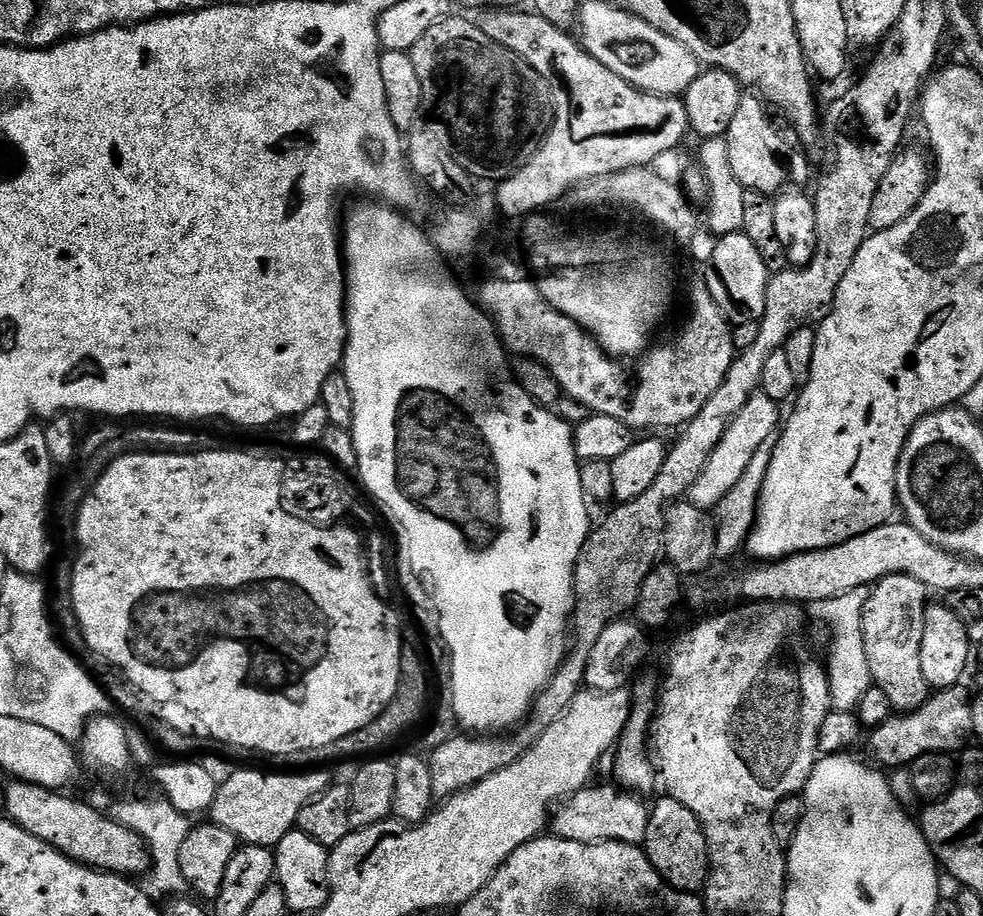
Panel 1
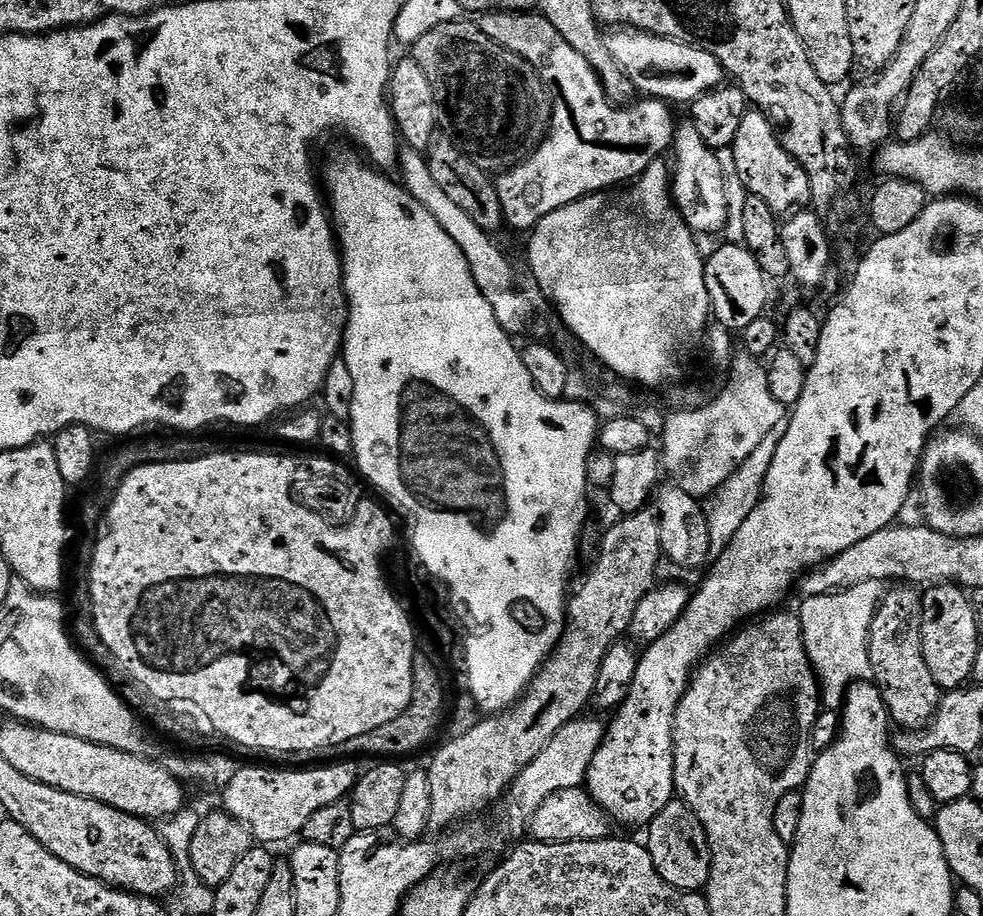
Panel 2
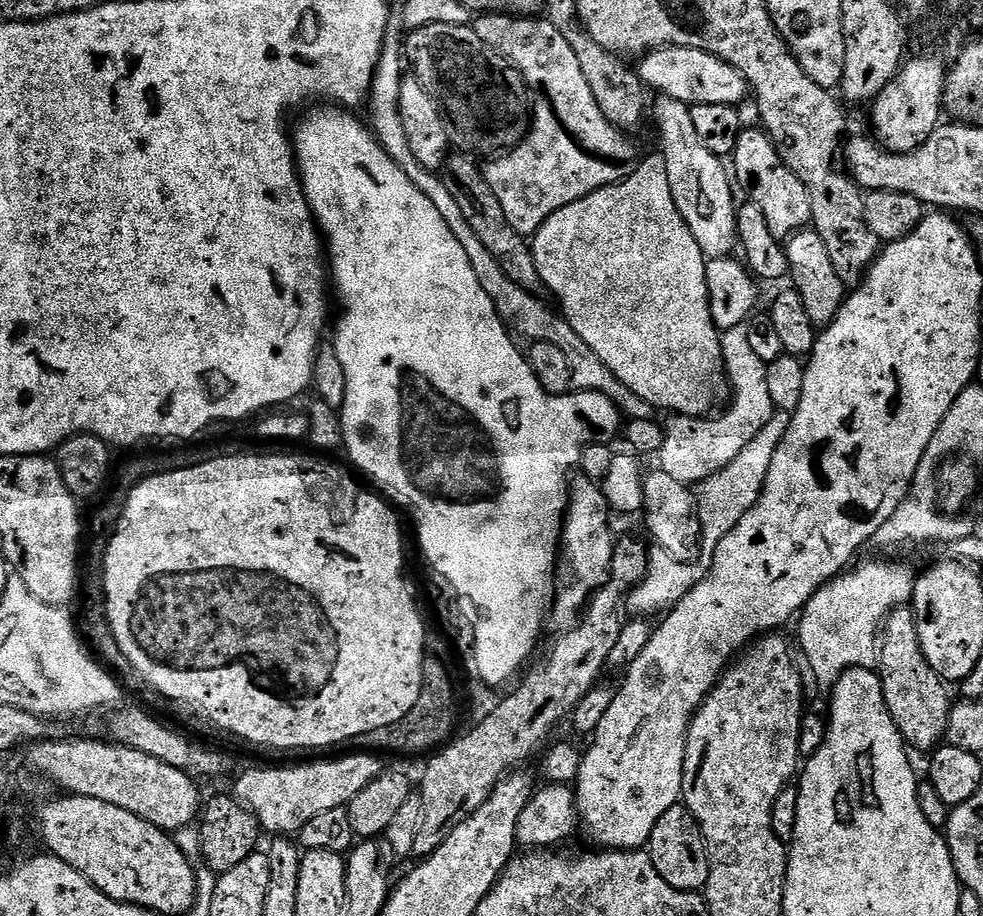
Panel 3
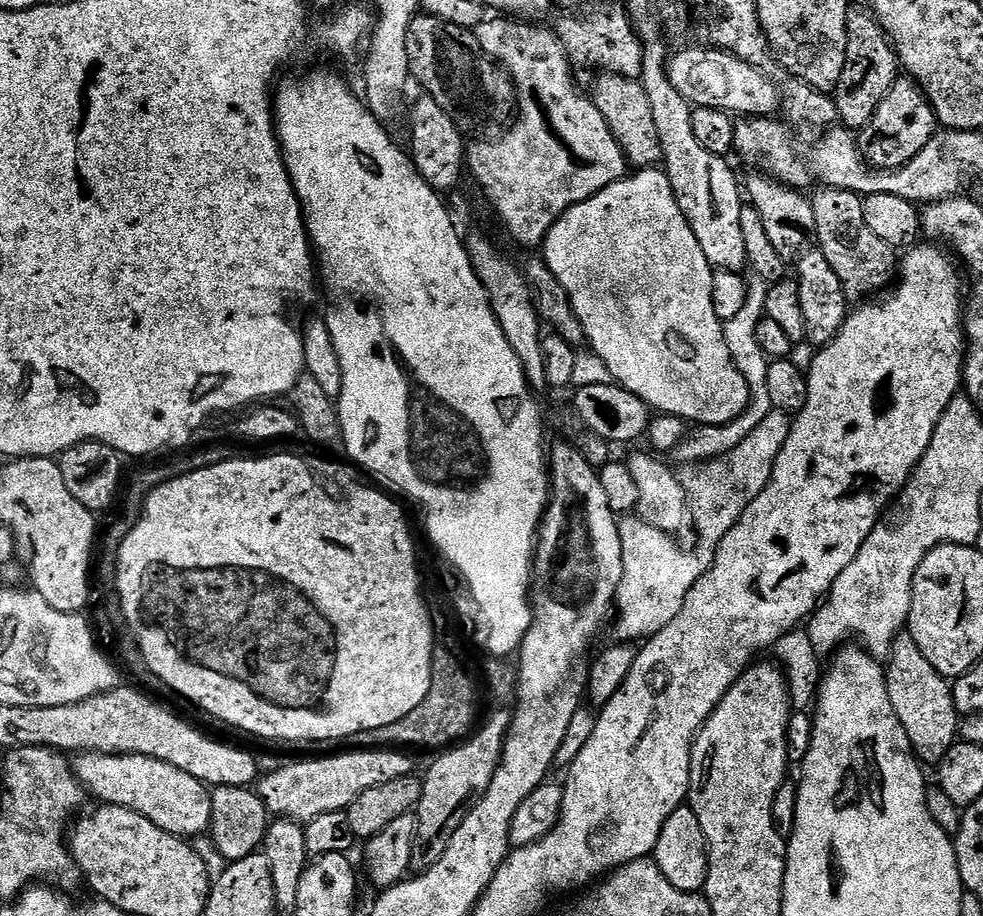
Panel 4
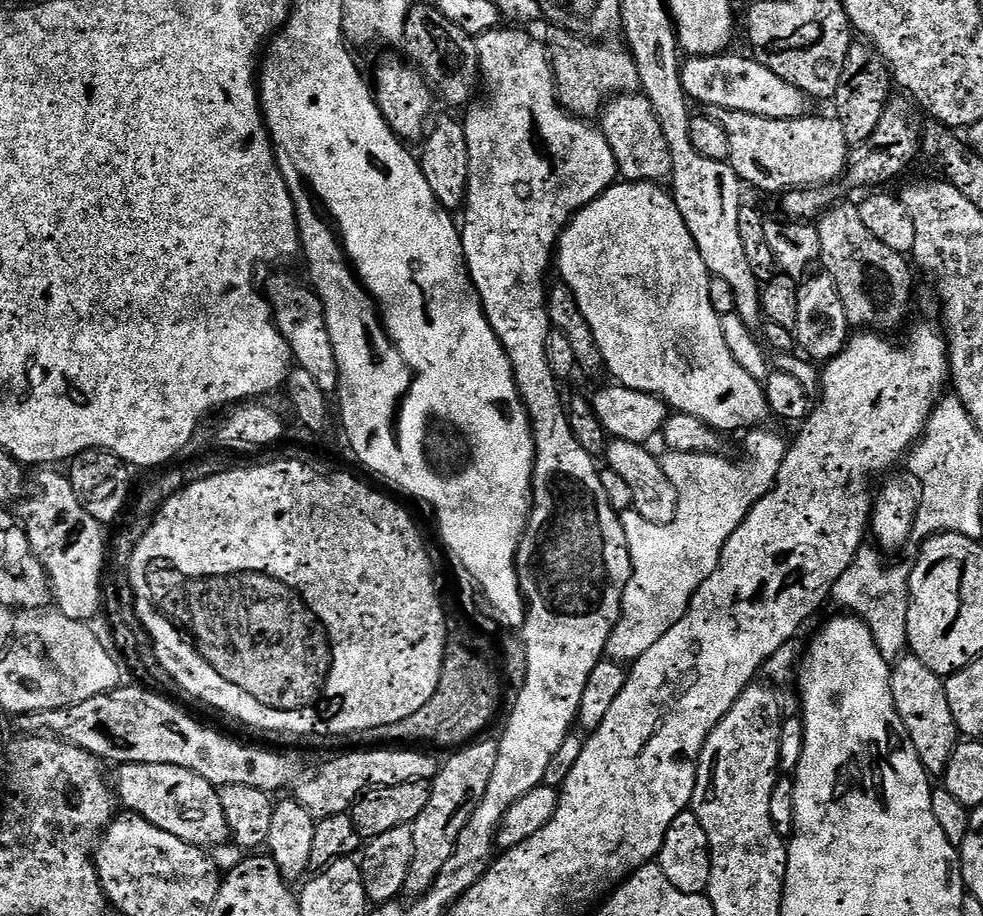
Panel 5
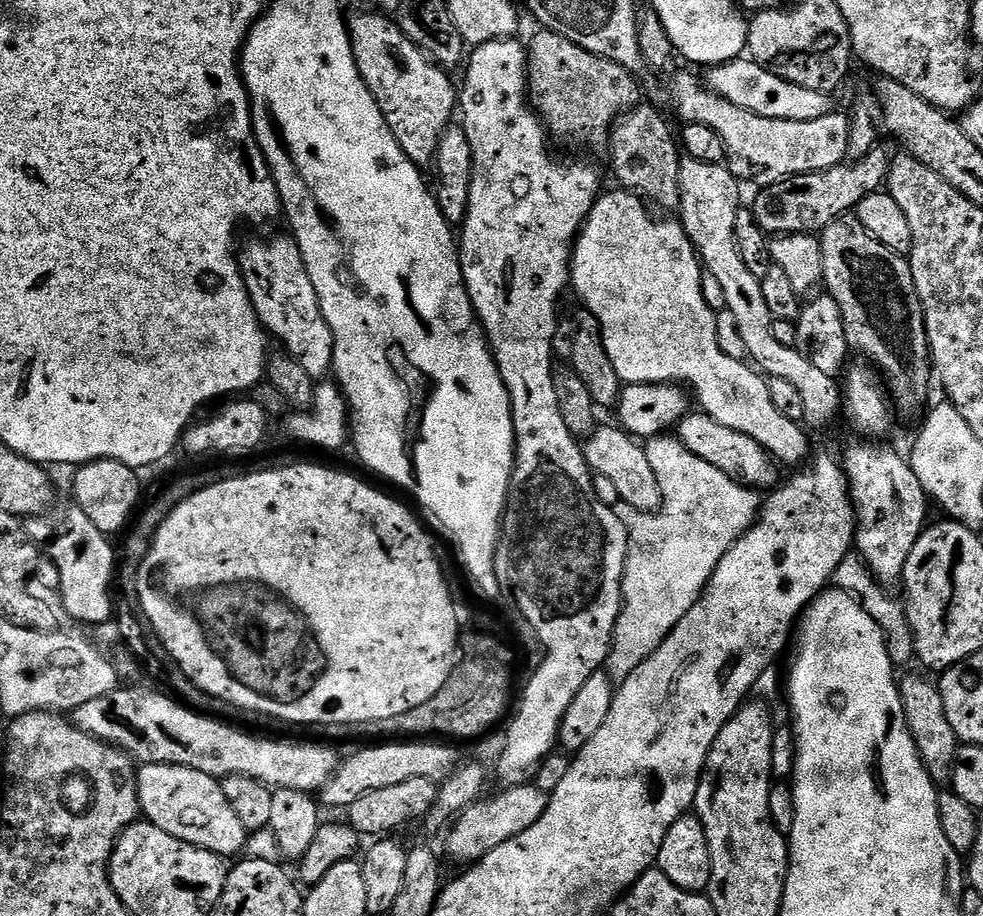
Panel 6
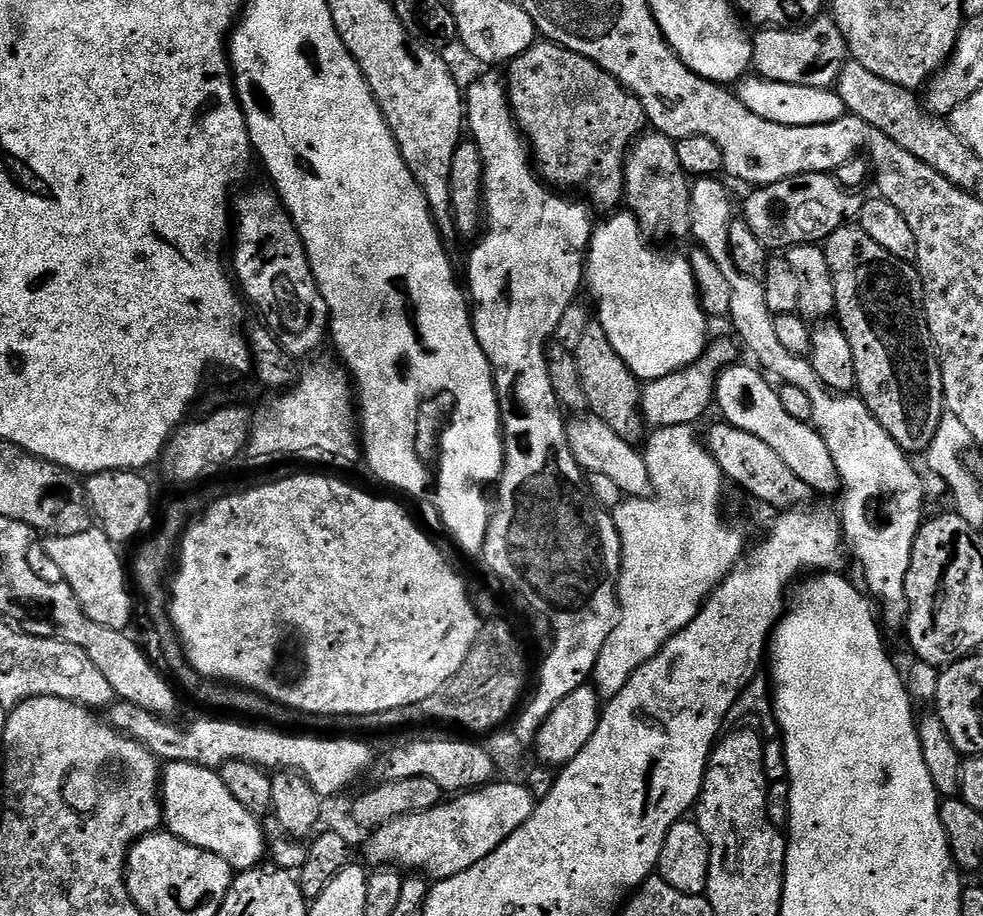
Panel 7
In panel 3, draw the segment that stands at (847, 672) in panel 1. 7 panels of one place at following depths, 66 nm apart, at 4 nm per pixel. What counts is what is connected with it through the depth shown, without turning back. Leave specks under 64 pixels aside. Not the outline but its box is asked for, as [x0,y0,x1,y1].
[799,560,917,690]

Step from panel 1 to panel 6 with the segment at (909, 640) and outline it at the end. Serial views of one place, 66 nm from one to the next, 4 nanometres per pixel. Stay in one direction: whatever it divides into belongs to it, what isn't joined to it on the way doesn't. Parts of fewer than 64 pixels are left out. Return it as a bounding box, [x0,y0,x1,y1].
[898,675,962,785]

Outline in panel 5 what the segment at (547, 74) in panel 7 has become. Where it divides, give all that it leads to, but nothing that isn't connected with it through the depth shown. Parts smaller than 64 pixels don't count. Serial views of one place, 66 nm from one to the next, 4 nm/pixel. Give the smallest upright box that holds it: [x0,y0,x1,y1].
[542,26,640,118]

